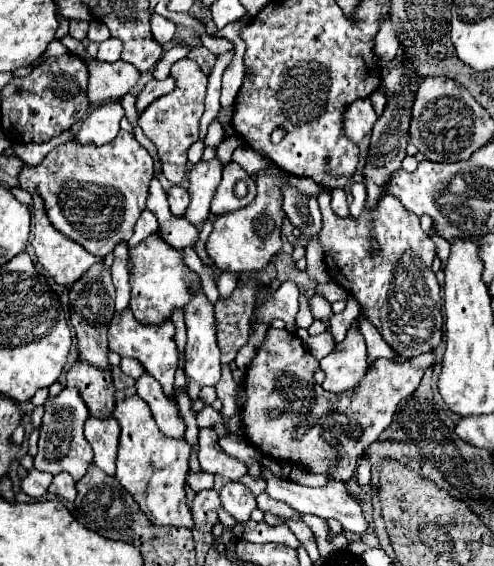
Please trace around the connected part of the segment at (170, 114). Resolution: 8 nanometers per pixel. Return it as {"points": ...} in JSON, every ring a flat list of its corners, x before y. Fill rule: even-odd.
{"points":[[184,58,178,60,172,66,172,76,176,78,178,86,176,90,160,96,158,100,154,100,142,114,138,124,142,126,144,134,156,144,158,148,158,158,162,160,162,172,164,176,172,182,172,184,180,184,184,174,186,174,186,154,188,148,194,140,198,140,198,126,200,126,200,118,204,114,204,98,206,98,206,84,208,84,208,76,204,76,204,72,196,66,196,62]]}

